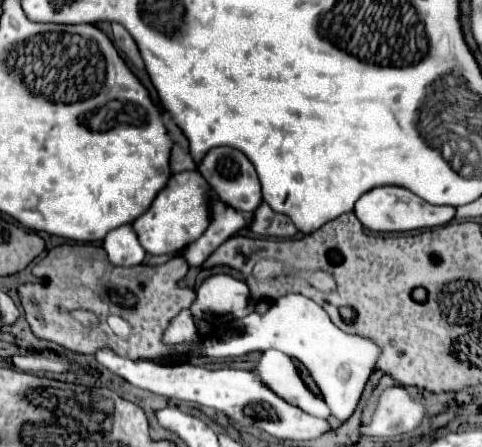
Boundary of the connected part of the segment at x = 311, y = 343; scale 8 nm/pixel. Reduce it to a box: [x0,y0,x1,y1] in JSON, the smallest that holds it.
[190,294,380,422]

